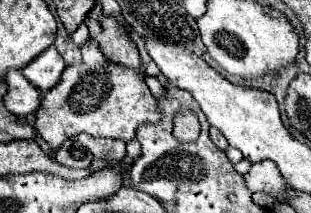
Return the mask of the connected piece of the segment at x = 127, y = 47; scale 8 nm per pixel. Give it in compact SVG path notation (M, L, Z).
M102 17L100 23L86 19L86 25L90 29L90 37L98 43L100 51L104 53L104 57L108 61L112 61L116 65L132 67L136 71L142 67L136 45L130 41L126 29L118 21L110 19L110 17Z

